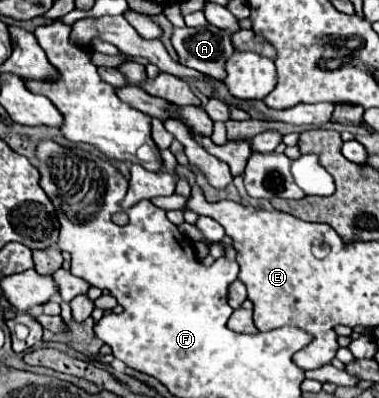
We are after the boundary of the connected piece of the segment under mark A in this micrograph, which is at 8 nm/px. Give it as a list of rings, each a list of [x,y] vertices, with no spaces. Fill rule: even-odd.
[[[215,26],[201,28],[173,28],[171,44],[179,56],[181,66],[193,68],[215,80],[225,78],[225,60],[233,54],[231,34]]]

